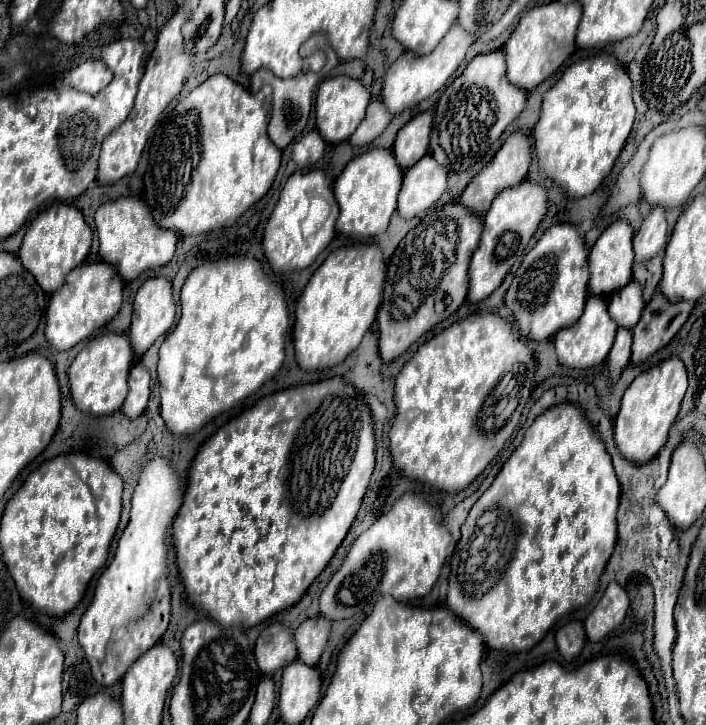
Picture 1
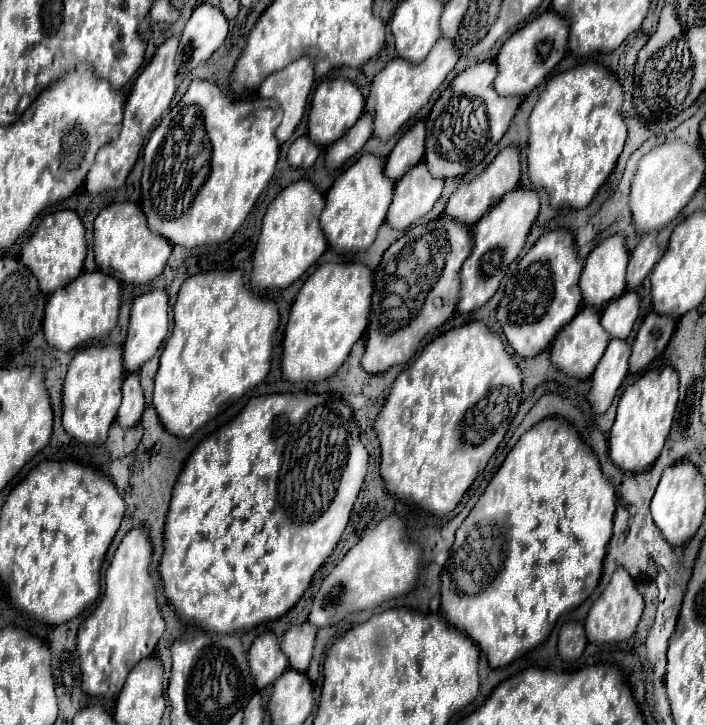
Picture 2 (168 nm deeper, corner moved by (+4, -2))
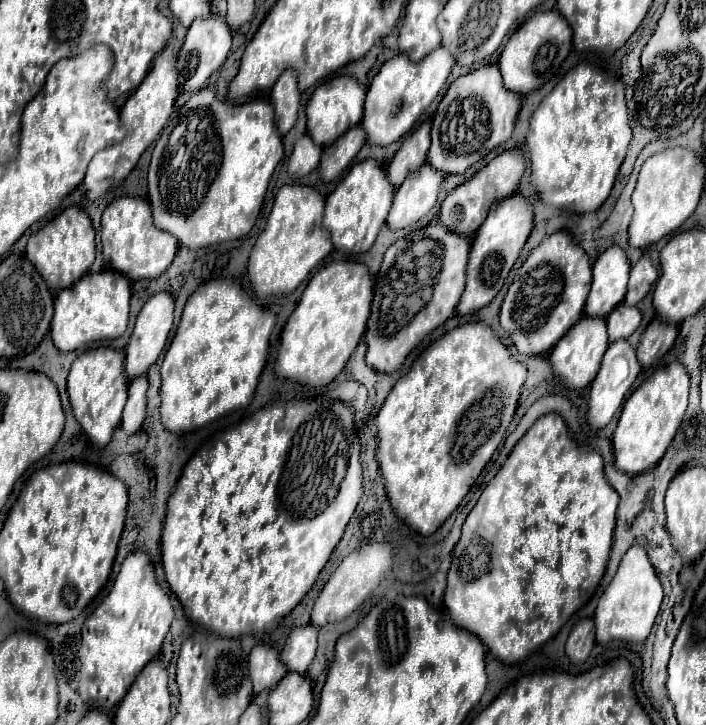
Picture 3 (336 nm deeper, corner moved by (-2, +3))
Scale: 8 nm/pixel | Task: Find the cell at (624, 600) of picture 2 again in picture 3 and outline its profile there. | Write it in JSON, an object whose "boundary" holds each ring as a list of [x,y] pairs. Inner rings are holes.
{"boundary":[[[632,546],[612,578],[612,582],[606,586],[604,594],[598,600],[598,608],[594,614],[596,622],[596,642],[606,644],[610,640],[624,640],[624,642],[644,642],[656,622],[656,616],[660,612],[660,604],[664,598],[662,584],[656,576],[656,570],[646,554],[644,546]]]}

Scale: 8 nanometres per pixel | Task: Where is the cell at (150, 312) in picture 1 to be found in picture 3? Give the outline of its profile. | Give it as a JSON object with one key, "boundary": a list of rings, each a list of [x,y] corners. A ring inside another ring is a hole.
{"boundary":[[[158,292],[154,294],[140,310],[138,318],[136,318],[136,326],[134,326],[134,332],[130,336],[130,342],[128,342],[128,348],[126,348],[126,374],[128,378],[138,378],[142,374],[148,372],[148,368],[158,360],[158,356],[162,354],[164,346],[166,346],[166,340],[168,340],[168,334],[172,330],[172,322],[174,322],[174,300],[168,292]]]}

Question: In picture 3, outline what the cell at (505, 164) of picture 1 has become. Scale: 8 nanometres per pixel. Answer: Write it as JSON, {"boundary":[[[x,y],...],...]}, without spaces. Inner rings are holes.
{"boundary":[[[506,150],[502,154],[498,154],[490,164],[486,164],[482,170],[478,170],[470,180],[462,182],[460,186],[456,186],[446,200],[442,202],[442,210],[440,210],[440,222],[450,230],[456,232],[460,236],[470,238],[482,224],[482,220],[486,220],[486,214],[490,210],[490,206],[506,196],[512,196],[516,192],[516,186],[524,174],[524,158],[520,154],[520,150]]]}

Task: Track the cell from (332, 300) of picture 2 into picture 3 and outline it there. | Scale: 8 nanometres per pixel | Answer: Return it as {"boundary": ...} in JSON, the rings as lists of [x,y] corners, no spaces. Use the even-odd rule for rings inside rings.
{"boundary":[[[342,260],[318,270],[282,330],[274,366],[276,378],[316,388],[328,386],[342,372],[350,354],[358,346],[366,330],[370,304],[372,278],[364,264]]]}

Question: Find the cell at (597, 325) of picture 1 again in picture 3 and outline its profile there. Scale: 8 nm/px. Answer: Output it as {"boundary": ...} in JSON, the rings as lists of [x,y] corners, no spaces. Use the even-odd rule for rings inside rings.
{"boundary":[[[584,316],[566,336],[552,348],[548,360],[552,364],[552,370],[556,376],[560,376],[570,388],[586,388],[594,380],[600,360],[604,352],[608,350],[608,336],[606,336],[606,320],[604,318],[592,318]]]}

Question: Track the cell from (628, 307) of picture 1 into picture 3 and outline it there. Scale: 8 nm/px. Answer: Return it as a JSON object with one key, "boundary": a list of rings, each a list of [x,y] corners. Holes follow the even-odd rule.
{"boundary":[[[626,304],[616,306],[606,316],[610,342],[622,340],[622,338],[630,338],[630,334],[640,326],[640,320],[642,320],[642,314],[640,314],[640,310],[636,306],[626,306]]]}

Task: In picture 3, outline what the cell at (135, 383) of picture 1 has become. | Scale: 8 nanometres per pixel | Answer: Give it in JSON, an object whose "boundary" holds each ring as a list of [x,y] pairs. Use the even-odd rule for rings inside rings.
{"boundary":[[[146,376],[134,378],[128,388],[128,402],[122,414],[122,428],[128,434],[134,434],[142,428],[142,422],[146,418],[146,390],[148,390],[148,380]]]}

